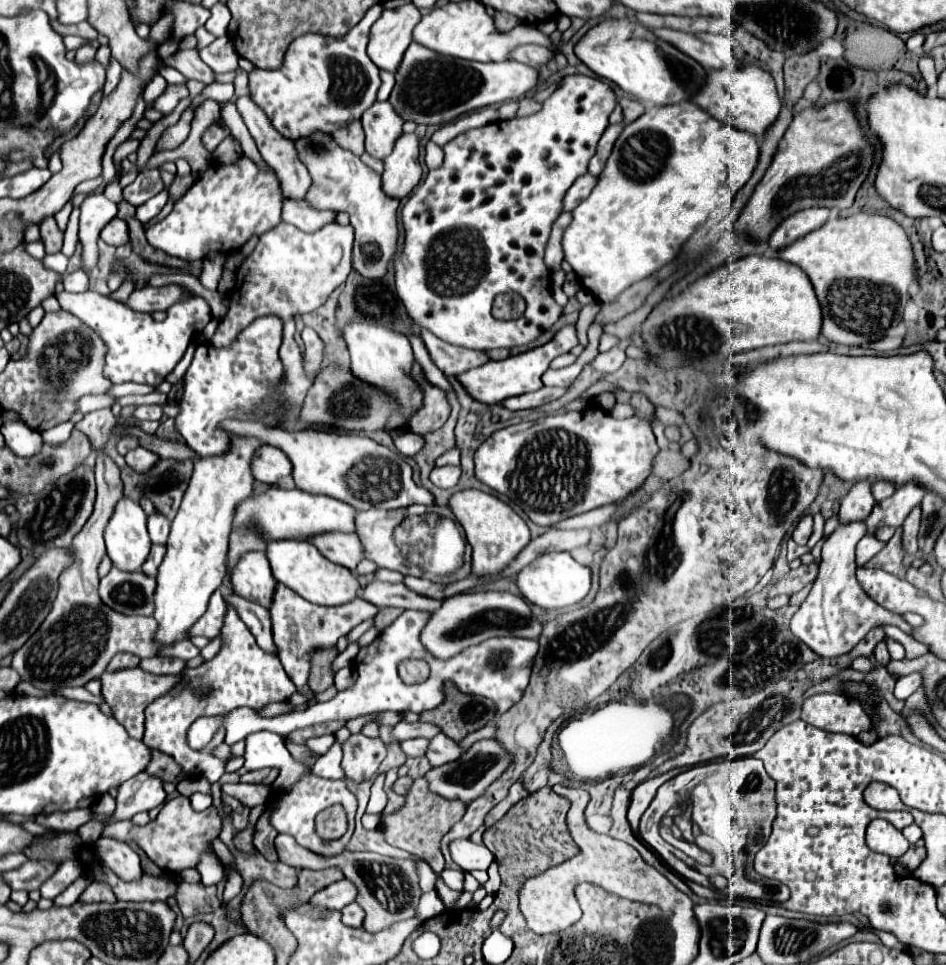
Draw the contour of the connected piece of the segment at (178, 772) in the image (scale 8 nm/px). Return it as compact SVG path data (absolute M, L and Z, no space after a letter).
M152 751L152 761L146 769L146 773L160 777L166 783L180 783L182 779L186 779L188 775L180 769L180 765L176 765L172 761L172 757L160 753L160 751Z

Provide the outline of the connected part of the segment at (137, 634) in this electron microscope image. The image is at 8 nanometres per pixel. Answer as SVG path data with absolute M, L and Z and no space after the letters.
M110 409L88 413L80 423L76 423L76 429L86 433L92 451L96 451L98 495L94 503L94 513L86 521L84 529L74 537L74 543L70 547L70 551L74 553L74 563L60 575L60 589L52 611L48 613L40 629L14 653L12 659L12 669L18 671L22 681L28 681L42 691L86 685L88 681L100 677L100 673L106 671L106 665L118 651L126 651L144 659L152 657L156 649L156 641L152 641L158 625L156 619L138 615L128 617L116 613L114 609L108 609L108 605L104 605L98 595L98 571L90 567L98 565L100 559L106 555L104 527L114 511L116 501L122 497L120 469L108 455L104 455L104 447L110 441L110 431L114 425L116 417Z

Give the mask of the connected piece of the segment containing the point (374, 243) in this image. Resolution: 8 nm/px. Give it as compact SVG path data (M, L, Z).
M314 133L306 139L294 143L300 155L300 161L308 167L312 175L312 187L306 195L306 201L316 209L332 209L336 213L350 213L350 223L356 231L354 237L354 271L368 279L382 279L388 273L390 259L396 253L398 243L398 201L388 197L382 191L380 175L368 169L360 157L352 155L346 149L340 149L330 135Z

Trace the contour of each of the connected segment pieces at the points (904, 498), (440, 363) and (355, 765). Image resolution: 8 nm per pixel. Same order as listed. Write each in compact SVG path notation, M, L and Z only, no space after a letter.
M908 481L908 483L900 485L892 497L874 505L874 511L866 519L868 533L874 533L876 527L880 527L880 525L900 527L904 523L904 517L916 505L920 505L924 493L926 493L926 489L922 489L922 485L916 485L916 481Z
M422 329L422 341L424 341L432 361L436 363L436 367L444 375L456 377L468 369L480 367L490 361L490 357L484 351L474 351L474 349L450 345L450 343L438 339L436 335L432 335L428 329Z
M350 735L348 741L342 743L342 749L342 769L352 781L364 781L378 773L378 767L386 757L386 745L382 739L370 739L364 735Z

